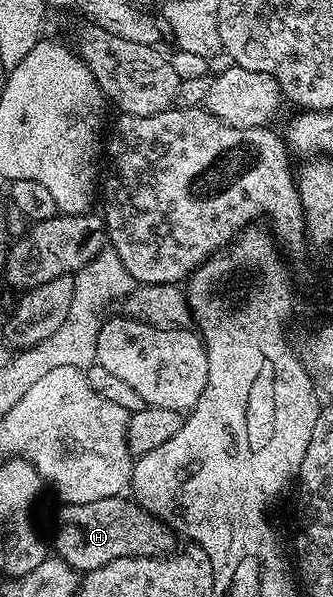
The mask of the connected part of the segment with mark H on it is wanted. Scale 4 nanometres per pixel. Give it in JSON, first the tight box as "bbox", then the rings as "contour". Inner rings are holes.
{"bbox":[51,495,174,573],"contour":[[[116,495],[103,501],[70,503],[60,508],[57,515],[57,532],[51,539],[56,558],[73,567],[78,573],[94,571],[119,557],[151,557],[174,550],[173,528],[157,519],[132,498]]]}

